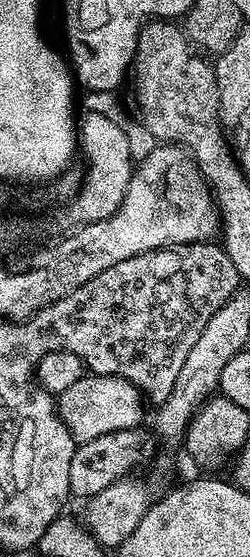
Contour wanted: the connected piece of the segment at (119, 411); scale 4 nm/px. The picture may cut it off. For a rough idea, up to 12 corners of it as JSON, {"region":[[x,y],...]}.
{"region":[[85,374],[57,397],[79,444],[140,427],[145,397],[120,376]]}

